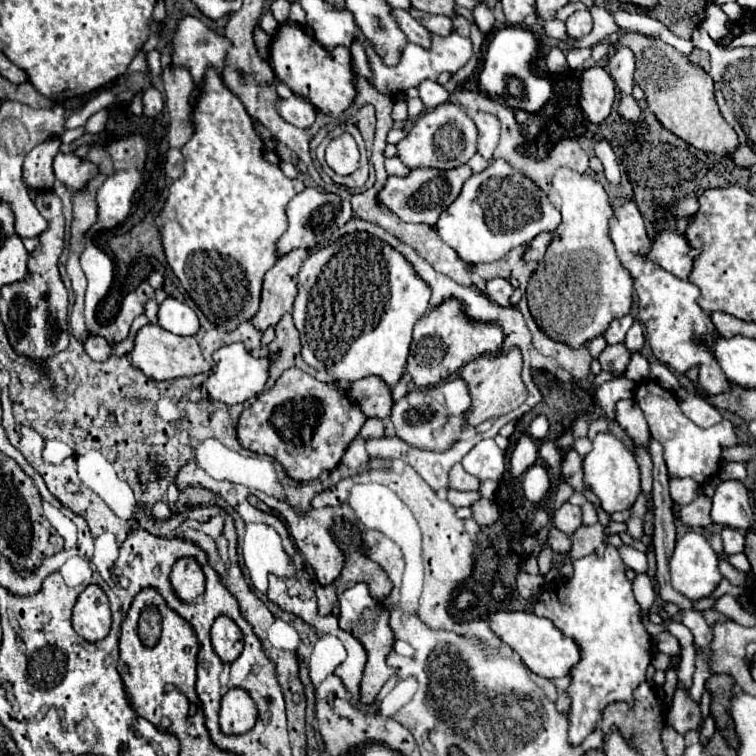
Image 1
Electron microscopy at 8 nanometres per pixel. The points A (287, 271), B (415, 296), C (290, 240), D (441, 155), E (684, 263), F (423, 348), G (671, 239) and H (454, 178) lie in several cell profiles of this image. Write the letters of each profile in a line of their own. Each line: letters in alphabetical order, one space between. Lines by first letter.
A
B
C
D
E G
F
H

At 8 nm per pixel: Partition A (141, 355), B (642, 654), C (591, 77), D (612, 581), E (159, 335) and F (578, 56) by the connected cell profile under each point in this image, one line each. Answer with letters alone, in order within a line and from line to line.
A E
B D
C
F

